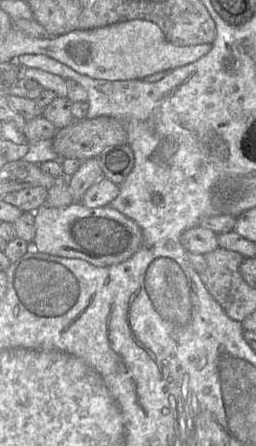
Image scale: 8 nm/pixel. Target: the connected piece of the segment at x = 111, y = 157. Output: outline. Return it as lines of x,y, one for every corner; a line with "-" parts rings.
128,144
109,147
98,158
103,176
117,185
130,174
135,163
133,150

